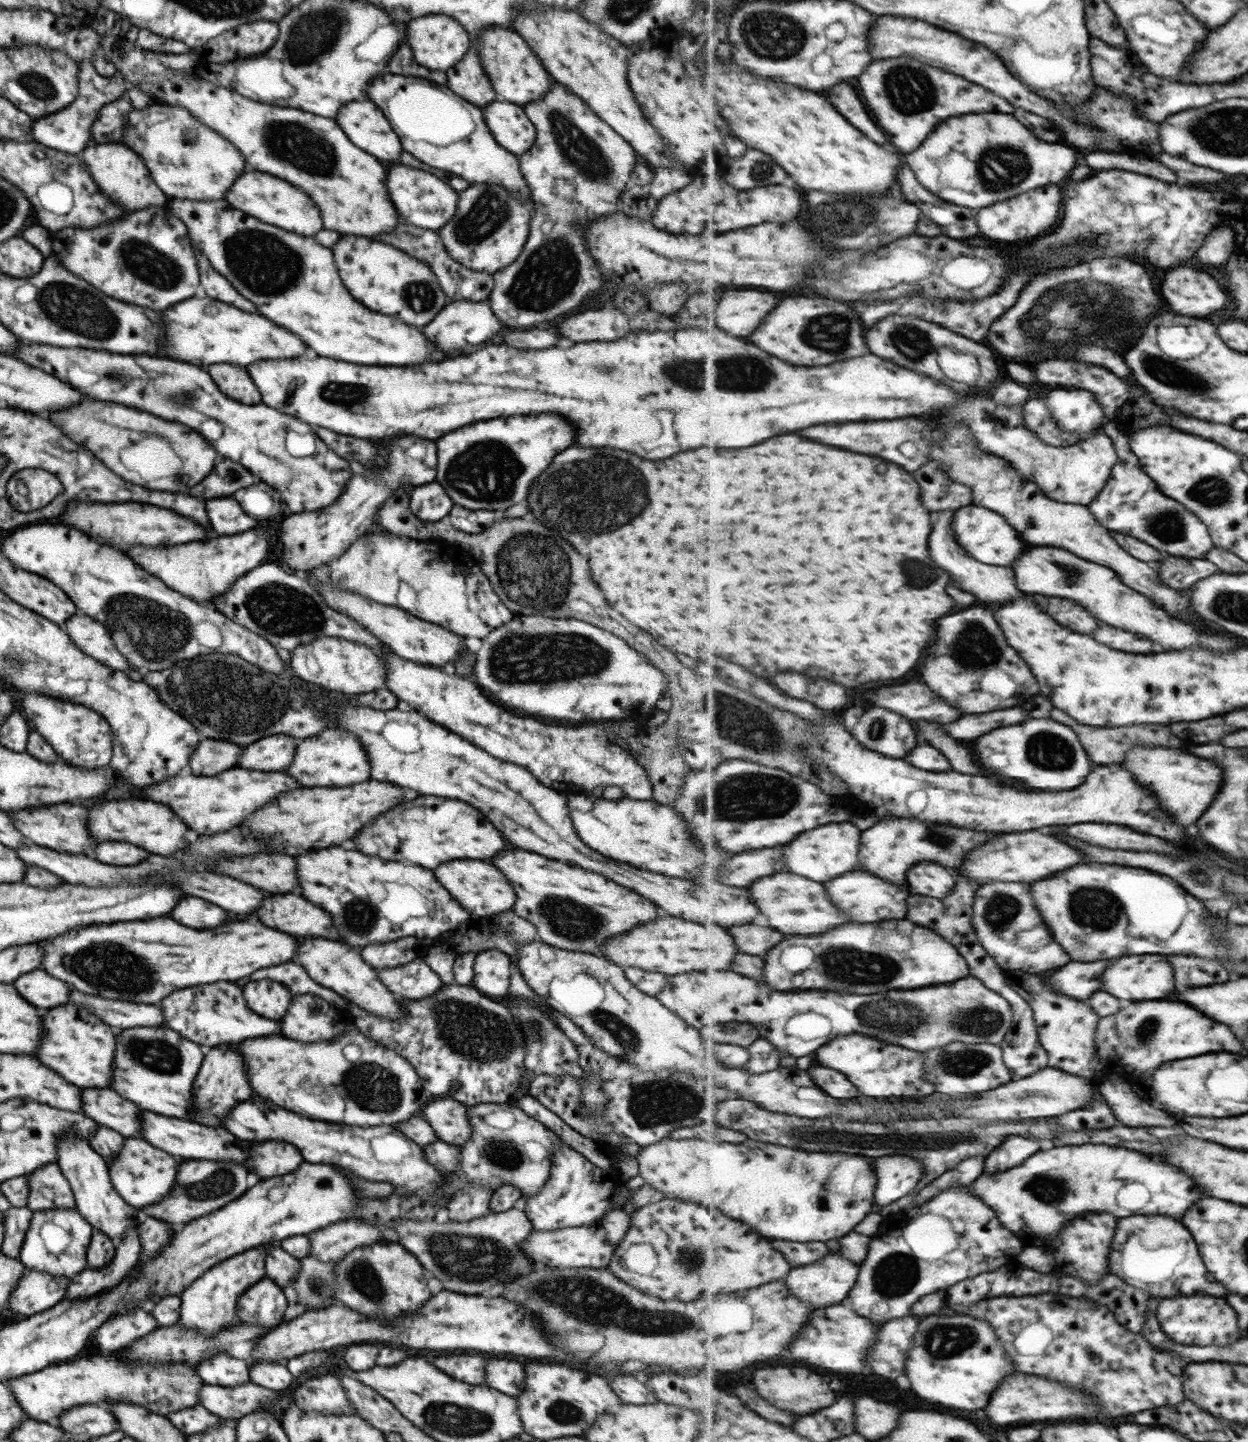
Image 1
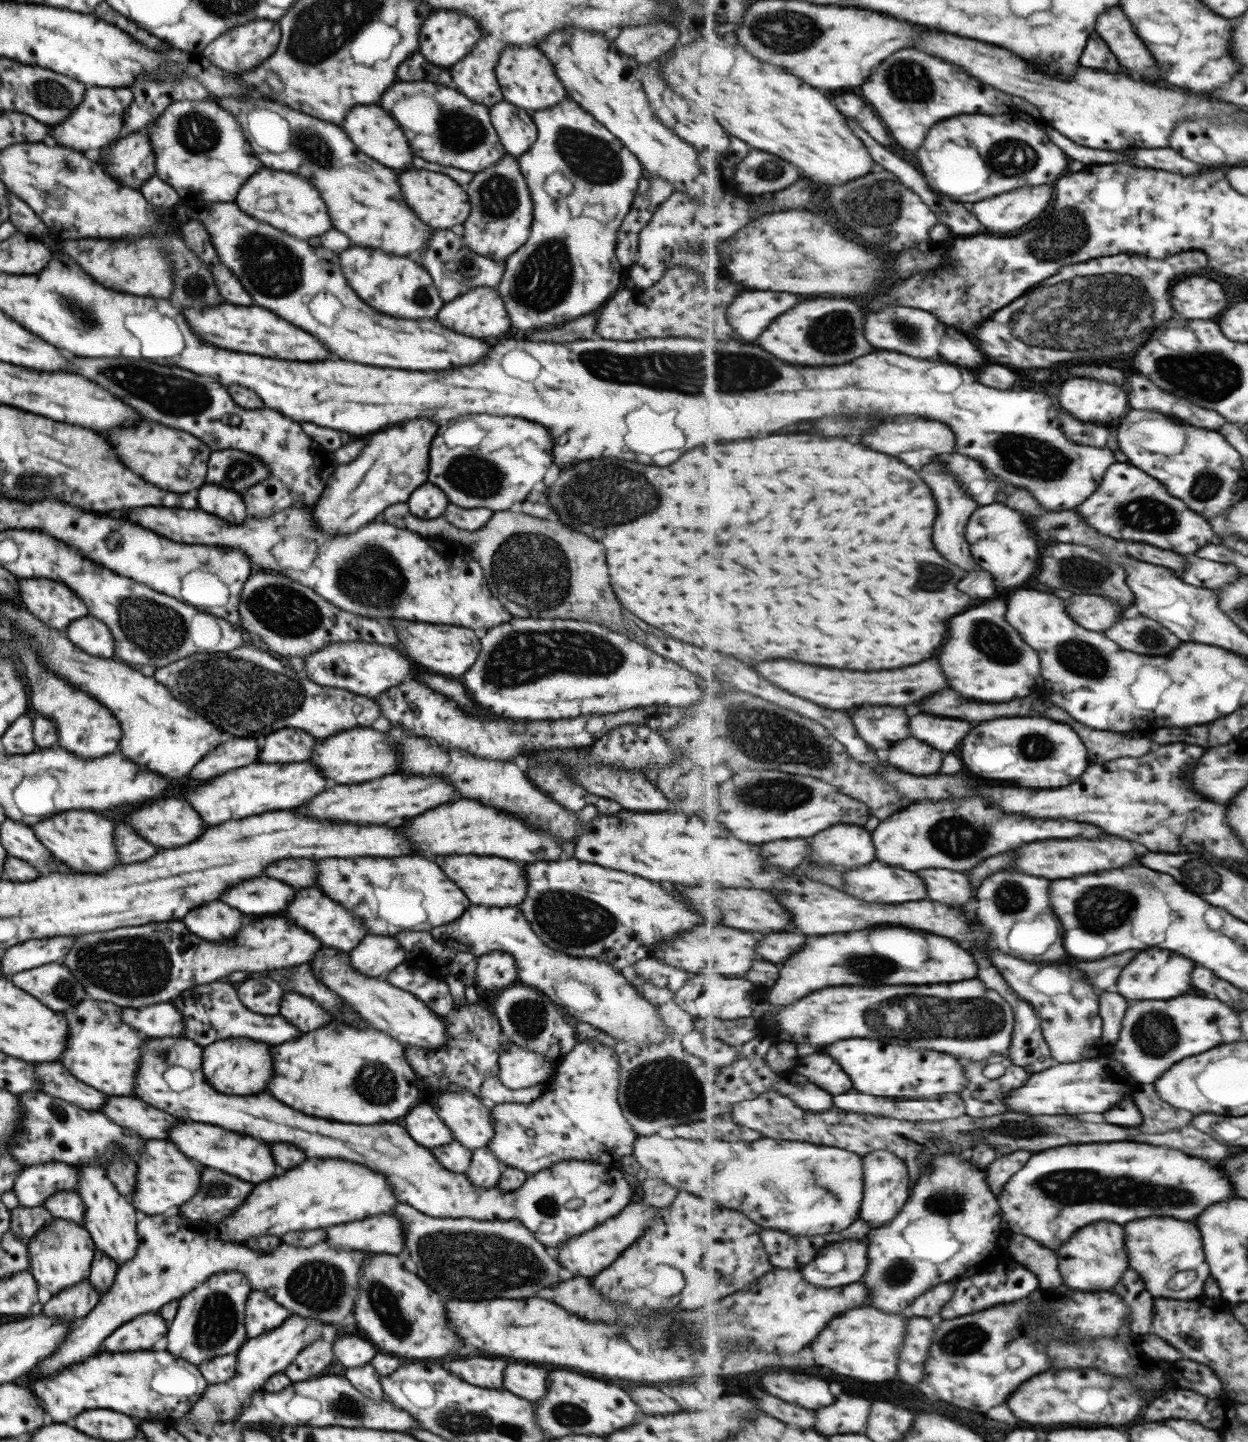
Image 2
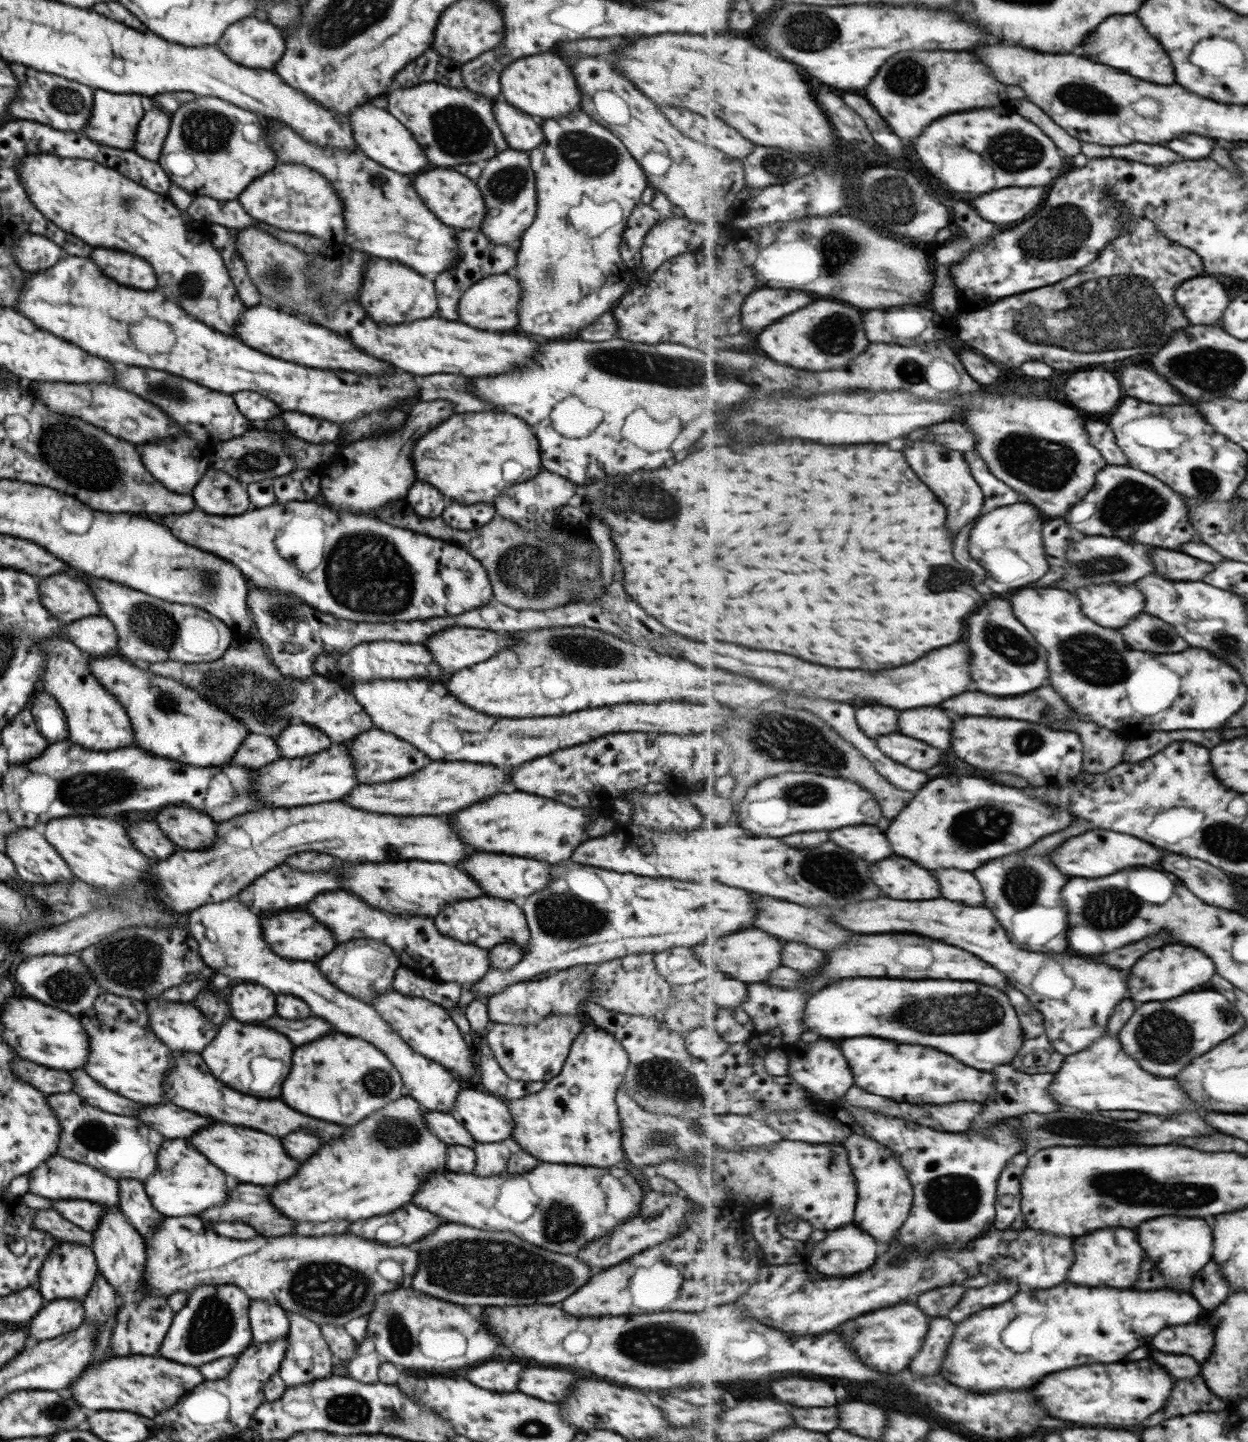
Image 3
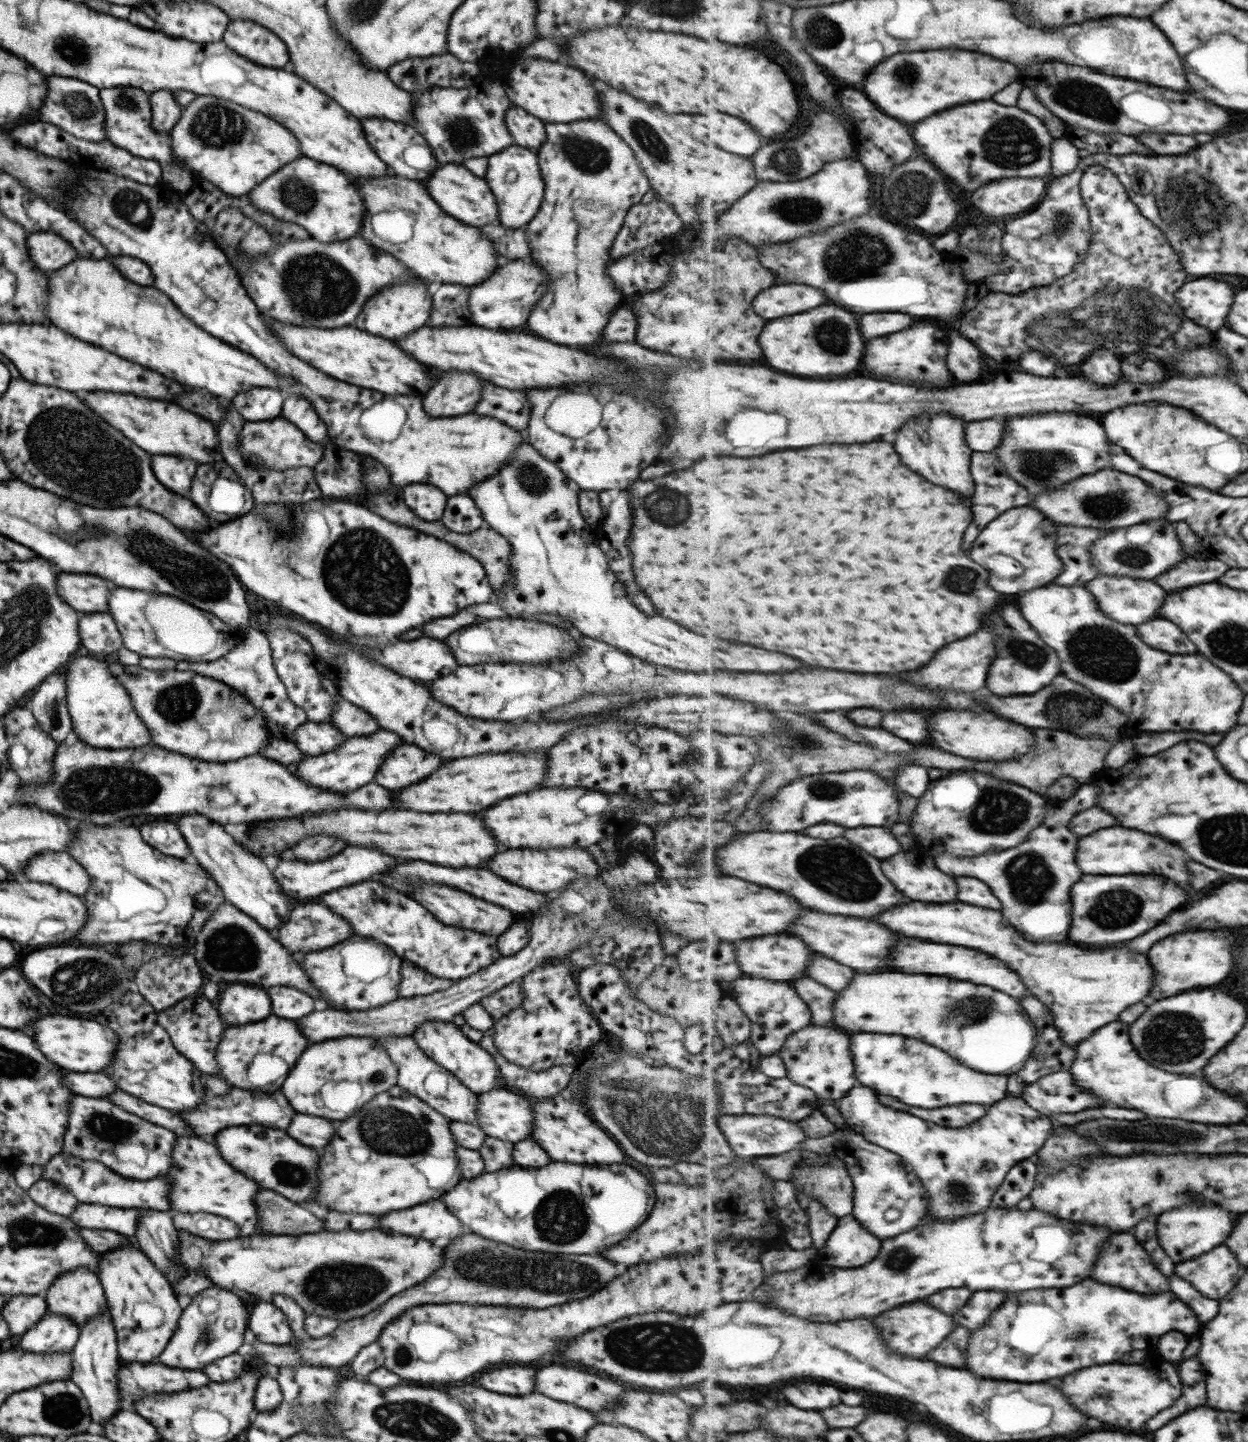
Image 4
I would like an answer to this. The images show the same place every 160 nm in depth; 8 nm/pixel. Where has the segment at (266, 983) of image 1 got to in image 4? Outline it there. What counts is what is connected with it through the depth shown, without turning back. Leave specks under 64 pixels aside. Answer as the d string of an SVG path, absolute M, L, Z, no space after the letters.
M231 983L223 992L219 991L216 1006L218 1015L225 1025L249 1024L267 1018L271 1014L269 998L260 987Z

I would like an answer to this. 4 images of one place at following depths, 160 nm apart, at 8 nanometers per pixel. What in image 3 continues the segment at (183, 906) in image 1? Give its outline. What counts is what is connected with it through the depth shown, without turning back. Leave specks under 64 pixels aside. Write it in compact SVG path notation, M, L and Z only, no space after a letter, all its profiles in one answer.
M235 899L204 904L188 912L188 933L198 944L202 961L214 974L224 974L230 979L255 982L269 988L275 994L293 994L301 998L311 1014L326 1020L335 1031L345 1033L369 1042L378 1048L400 1074L404 1094L418 1102L423 1110L448 1113L456 1101L459 1083L451 1077L451 1072L440 1064L417 1054L405 1044L398 1034L368 1004L353 998L331 984L315 963L291 962L273 952L261 934L259 916L251 913Z

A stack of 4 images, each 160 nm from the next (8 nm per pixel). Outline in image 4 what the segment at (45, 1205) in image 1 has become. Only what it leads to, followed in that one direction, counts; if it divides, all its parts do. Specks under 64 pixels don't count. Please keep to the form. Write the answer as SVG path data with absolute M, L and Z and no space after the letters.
M79 1203L69 1218L80 1228L109 1230L132 1238L139 1224L139 1216L139 1210L135 1209Z

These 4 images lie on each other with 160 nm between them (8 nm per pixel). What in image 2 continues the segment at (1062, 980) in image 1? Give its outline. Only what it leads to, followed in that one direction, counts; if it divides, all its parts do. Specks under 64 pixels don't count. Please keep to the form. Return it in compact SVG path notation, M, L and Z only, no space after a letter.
M1129 950L1119 956L1109 956L1099 962L1079 962L1077 968L1085 970L1089 974L1090 984L1097 990L1109 990L1111 986L1117 984L1123 968L1139 954L1139 950Z

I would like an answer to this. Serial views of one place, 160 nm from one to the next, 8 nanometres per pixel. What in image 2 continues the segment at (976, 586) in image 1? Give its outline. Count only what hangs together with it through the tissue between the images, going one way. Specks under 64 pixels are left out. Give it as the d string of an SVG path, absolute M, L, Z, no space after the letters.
M934 457L934 460L925 466L923 478L925 478L925 482L929 482L929 486L933 486L933 492L937 494L937 504L939 504L939 516L937 516L935 536L933 536L933 538L937 538L937 550L941 550L941 554L945 554L945 558L949 562L961 566L963 570L979 568L971 556L969 542L965 540L965 526L967 526L971 514L979 508L980 504L971 494L968 494L967 490L964 490L960 479L948 470L947 463L941 458Z

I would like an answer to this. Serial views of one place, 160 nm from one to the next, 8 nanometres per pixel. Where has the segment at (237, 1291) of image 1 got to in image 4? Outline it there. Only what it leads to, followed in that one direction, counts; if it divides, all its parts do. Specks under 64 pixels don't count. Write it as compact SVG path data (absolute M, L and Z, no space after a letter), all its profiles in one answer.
M217 1286L198 1292L180 1312L177 1326L173 1329L165 1349L159 1353L157 1362L171 1368L201 1371L205 1365L237 1353L239 1346L246 1341L249 1309L247 1299L241 1293Z

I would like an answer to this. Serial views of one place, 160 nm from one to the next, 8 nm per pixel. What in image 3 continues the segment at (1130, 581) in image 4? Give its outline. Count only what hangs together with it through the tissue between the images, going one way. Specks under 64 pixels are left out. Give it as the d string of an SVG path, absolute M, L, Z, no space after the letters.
M1134 583L1092 584L1079 588L1077 595L1089 618L1109 628L1121 628L1144 612L1147 598Z

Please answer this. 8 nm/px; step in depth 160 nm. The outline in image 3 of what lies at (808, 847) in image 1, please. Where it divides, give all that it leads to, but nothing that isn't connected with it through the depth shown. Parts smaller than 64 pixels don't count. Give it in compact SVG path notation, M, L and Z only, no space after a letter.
M848 826L830 831L830 838L839 846L859 854L859 858L867 862L879 862L881 858L889 858L893 854L891 844L877 826Z

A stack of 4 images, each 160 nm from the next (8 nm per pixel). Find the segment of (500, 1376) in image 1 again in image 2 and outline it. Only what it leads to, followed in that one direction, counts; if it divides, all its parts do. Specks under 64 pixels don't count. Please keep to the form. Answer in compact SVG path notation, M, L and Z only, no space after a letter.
M507 1364L504 1368L501 1389L533 1402L545 1394L547 1379L547 1373L539 1368L521 1366L521 1364Z

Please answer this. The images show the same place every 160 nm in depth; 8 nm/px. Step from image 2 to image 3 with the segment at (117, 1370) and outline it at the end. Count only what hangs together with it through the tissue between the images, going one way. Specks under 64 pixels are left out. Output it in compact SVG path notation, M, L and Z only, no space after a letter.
M158 1354L157 1358L153 1358L153 1356L127 1356L127 1358L109 1356L105 1360L98 1362L98 1364L88 1363L88 1365L83 1369L81 1376L73 1379L71 1384L67 1385L67 1390L69 1390L69 1394L75 1398L75 1402L77 1402L79 1406L87 1408L87 1410L129 1410L129 1412L133 1412L133 1414L141 1414L141 1416L145 1416L145 1418L153 1418L157 1412L161 1412L161 1410L167 1410L169 1406L173 1406L173 1404L189 1393L194 1386L200 1385L204 1381L203 1375L200 1373L198 1367L182 1365L181 1363L173 1362L169 1359L163 1358Z

